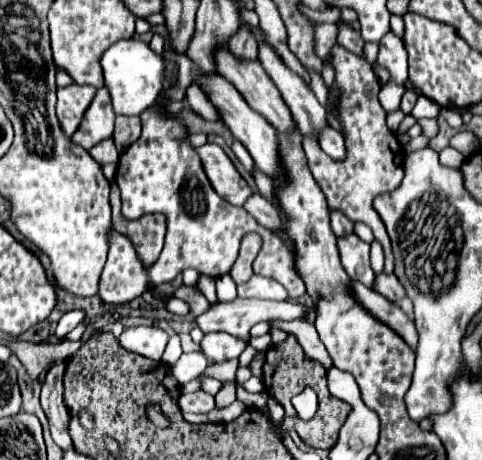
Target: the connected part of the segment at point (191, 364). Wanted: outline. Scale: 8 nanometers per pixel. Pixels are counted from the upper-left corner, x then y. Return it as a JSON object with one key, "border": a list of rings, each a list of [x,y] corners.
{"border":[[[184,353],[178,363],[172,367],[172,375],[178,379],[178,383],[188,383],[196,379],[204,369],[208,367],[208,359],[202,353]]]}

